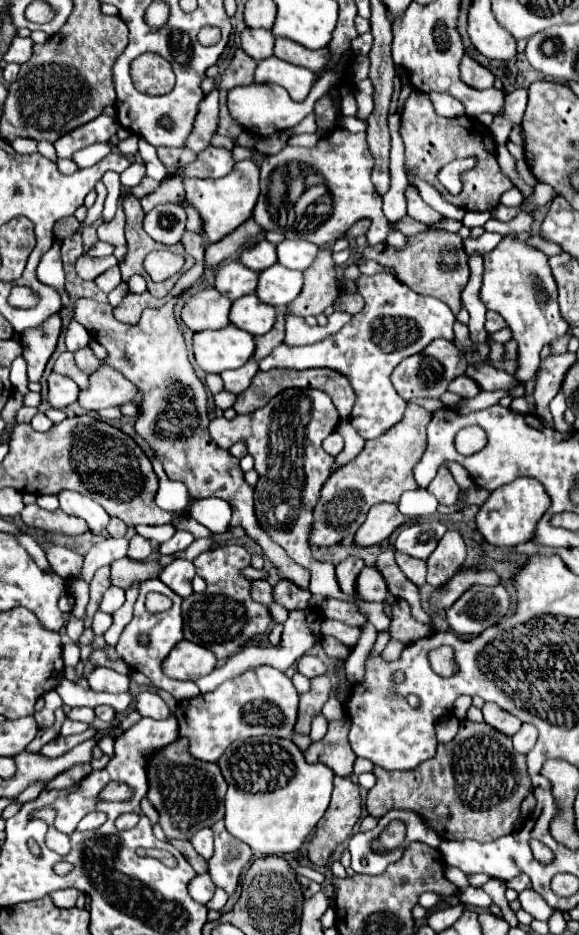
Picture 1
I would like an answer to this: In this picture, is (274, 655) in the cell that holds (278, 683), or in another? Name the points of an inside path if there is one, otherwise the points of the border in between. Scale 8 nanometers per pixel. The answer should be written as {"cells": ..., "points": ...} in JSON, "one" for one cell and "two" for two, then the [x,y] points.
{"cells":"two","points":[[223,683],[228,679],[240,676],[244,671],[260,665],[274,666],[277,670],[285,673]]}

